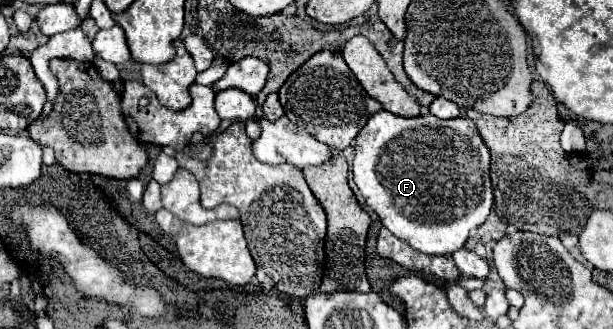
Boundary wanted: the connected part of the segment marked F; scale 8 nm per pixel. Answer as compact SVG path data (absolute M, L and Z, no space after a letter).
M382 109L382 111L378 111L378 113L374 113L374 115L368 119L366 127L358 133L358 137L356 137L356 141L354 141L354 149L356 149L354 165L352 165L354 183L358 185L362 197L366 199L366 205L368 205L372 211L376 211L376 215L378 215L380 221L382 221L382 225L384 225L390 233L394 233L396 237L408 241L414 249L418 249L418 251L422 251L422 253L426 253L426 255L450 255L450 253L462 249L462 247L466 245L468 237L470 237L470 231L474 231L476 227L480 227L480 225L486 221L486 217L490 215L490 211L492 211L494 193L492 193L492 183L490 183L490 175L488 175L488 171L490 171L490 153L488 153L486 145L482 143L482 137L478 135L476 125L474 125L468 117L458 117L458 119L448 119L448 121L444 121L444 119L438 119L438 117L434 117L434 115L420 115L420 117L410 117L410 119L406 119L406 117L398 117L398 115L392 115L392 113L388 113L388 111Z

